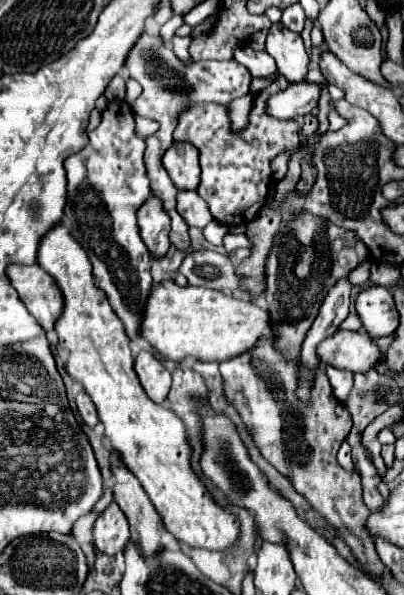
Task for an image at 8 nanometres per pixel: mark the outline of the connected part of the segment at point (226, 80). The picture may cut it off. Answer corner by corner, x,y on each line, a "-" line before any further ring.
142,32
138,42
130,48
126,60
124,60
124,70
128,70
128,76
134,78
142,86
140,98
134,102
134,112
146,118
154,118
160,122
160,128
146,138
146,170
150,178
150,188
152,194
164,200
164,208
168,210
172,218
172,230
170,230
170,242
176,248
188,248
190,246
190,236
188,236
188,226
184,224
182,216
178,216
174,208
174,196
178,194
176,186
172,184
168,172
162,166
162,156
164,152
172,146
172,132
178,124
178,116
182,110
186,110
190,104
196,102
216,102
216,104
230,104
234,98
240,98
248,94
250,86
250,72
242,64
234,60
224,60
224,62
214,62
214,60
202,60
202,62
190,62
184,64
182,60
176,58
172,48
164,44
160,36
150,36

